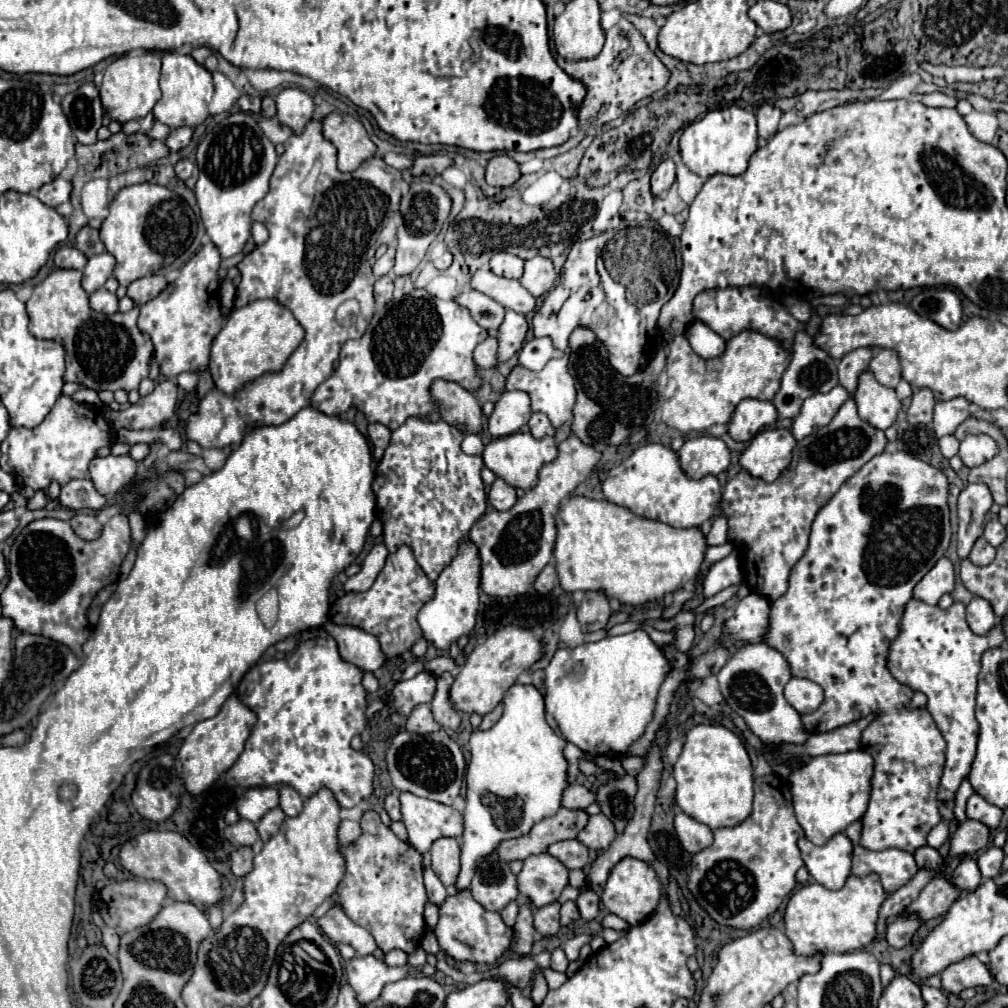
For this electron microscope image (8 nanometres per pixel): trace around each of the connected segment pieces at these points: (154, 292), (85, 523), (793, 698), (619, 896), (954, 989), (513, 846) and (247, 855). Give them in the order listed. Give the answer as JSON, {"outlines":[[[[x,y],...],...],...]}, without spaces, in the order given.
{"outlines":[[[[150,274],[150,276],[144,276],[144,278],[130,284],[128,286],[128,296],[134,300],[136,306],[142,306],[148,300],[156,298],[166,286],[168,286],[168,282],[164,280],[164,276]]],[[[76,514],[70,520],[70,526],[76,532],[76,536],[80,536],[82,540],[96,540],[100,538],[100,532],[102,532],[102,524],[88,514]]],[[[792,678],[784,688],[784,696],[800,714],[814,712],[824,700],[822,688],[806,678]]],[[[628,856],[612,868],[600,900],[608,912],[620,916],[630,926],[636,926],[636,924],[644,922],[656,910],[656,906],[660,902],[660,880],[658,880],[658,876],[650,864]]],[[[968,956],[960,962],[954,962],[942,972],[942,990],[946,990],[948,994],[958,994],[964,988],[990,986],[990,982],[990,970],[976,956]]],[[[560,808],[560,812],[538,822],[528,834],[514,840],[504,840],[496,848],[496,852],[504,862],[524,860],[532,854],[542,854],[554,842],[576,838],[576,834],[586,826],[586,822],[588,814],[584,810]]],[[[238,848],[232,852],[232,860],[230,860],[230,870],[236,878],[244,878],[250,870],[252,870],[252,858],[254,852],[252,848]]]]}

